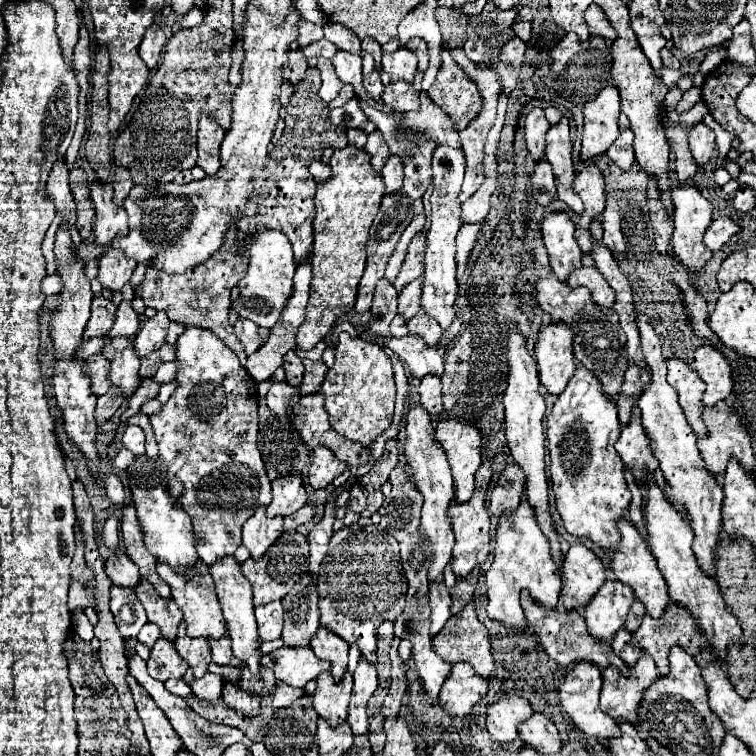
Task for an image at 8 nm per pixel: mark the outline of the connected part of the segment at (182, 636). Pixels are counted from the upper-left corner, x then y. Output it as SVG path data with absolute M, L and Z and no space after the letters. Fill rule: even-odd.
M185 623L179 625L177 639L175 639L175 649L181 655L181 659L185 659L189 663L195 677L203 677L207 673L207 667L211 663L209 641L207 639L191 639L191 637L187 637Z

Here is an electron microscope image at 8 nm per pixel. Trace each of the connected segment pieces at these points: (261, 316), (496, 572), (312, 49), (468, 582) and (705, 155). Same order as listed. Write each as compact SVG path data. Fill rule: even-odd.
M263 231L263 233L251 233L251 241L245 245L249 253L249 265L245 277L239 281L241 299L231 303L231 311L239 317L255 321L259 327L273 327L273 323L279 319L279 311L283 303L287 303L293 287L293 273L295 273L295 261L289 239L281 231ZM247 297L261 297L261 299L247 299Z
M523 495L521 505L513 511L505 511L499 517L497 533L495 533L495 551L493 551L493 563L485 575L487 579L487 615L491 619L501 621L507 627L525 629L527 619L523 615L519 593L523 589L531 591L531 597L545 607L555 607L561 591L561 571L559 565L551 557L551 543L539 529L537 513L529 505L527 497Z
M327 39L309 43L309 45L297 47L297 49L305 55L305 59L311 59L311 57L331 57L331 55L337 51L337 47L335 47L331 41L327 41Z
M471 573L469 579L457 579L457 585L453 587L451 591L451 615L457 615L459 611L463 611L463 607L471 601L473 597L473 591L475 591L475 583L477 583L477 577Z
M697 123L689 133L689 147L695 163L699 167L707 165L715 153L715 133L705 123Z

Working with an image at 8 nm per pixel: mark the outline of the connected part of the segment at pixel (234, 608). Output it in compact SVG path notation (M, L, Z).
M229 555L227 559L219 559L219 563L209 567L213 583L215 583L215 591L223 609L223 617L227 621L227 631L229 637L233 641L233 653L237 659L241 659L241 663L251 671L253 677L259 679L259 659L261 659L261 643L257 637L257 621L253 615L253 603L251 603L251 585L249 581L243 577L243 573L239 571L239 565L235 563L235 559Z

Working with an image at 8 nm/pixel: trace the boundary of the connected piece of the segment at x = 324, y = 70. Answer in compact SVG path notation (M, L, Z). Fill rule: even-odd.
M319 59L317 69L319 69L319 73L321 73L321 89L319 89L319 95L321 95L325 101L335 99L337 93L341 91L341 87L343 87L343 83L337 79L335 69L331 67L331 61L329 61L329 59Z

